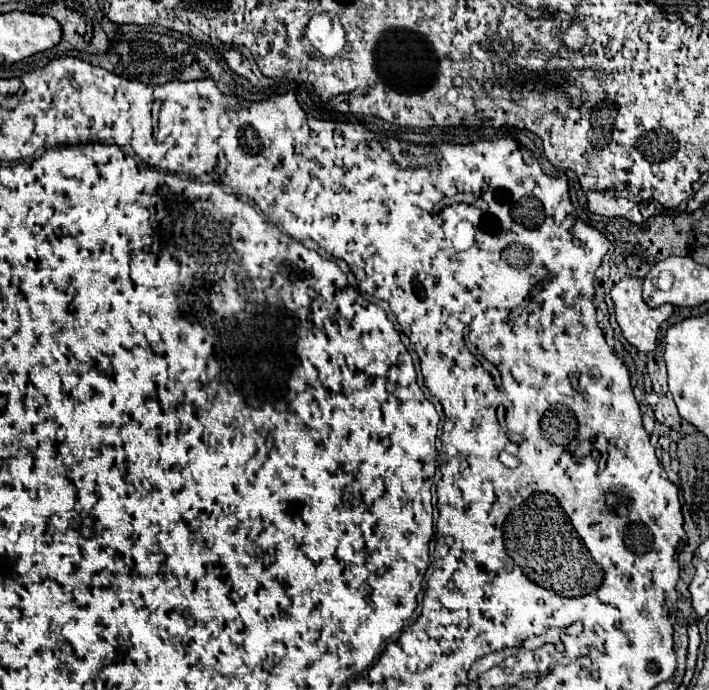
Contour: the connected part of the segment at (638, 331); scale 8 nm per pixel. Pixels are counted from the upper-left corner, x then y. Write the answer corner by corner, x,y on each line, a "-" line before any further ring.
623,278
611,290
617,324
625,340
639,352
653,352
657,348
659,326
673,314
671,304
649,308
641,298
641,280

